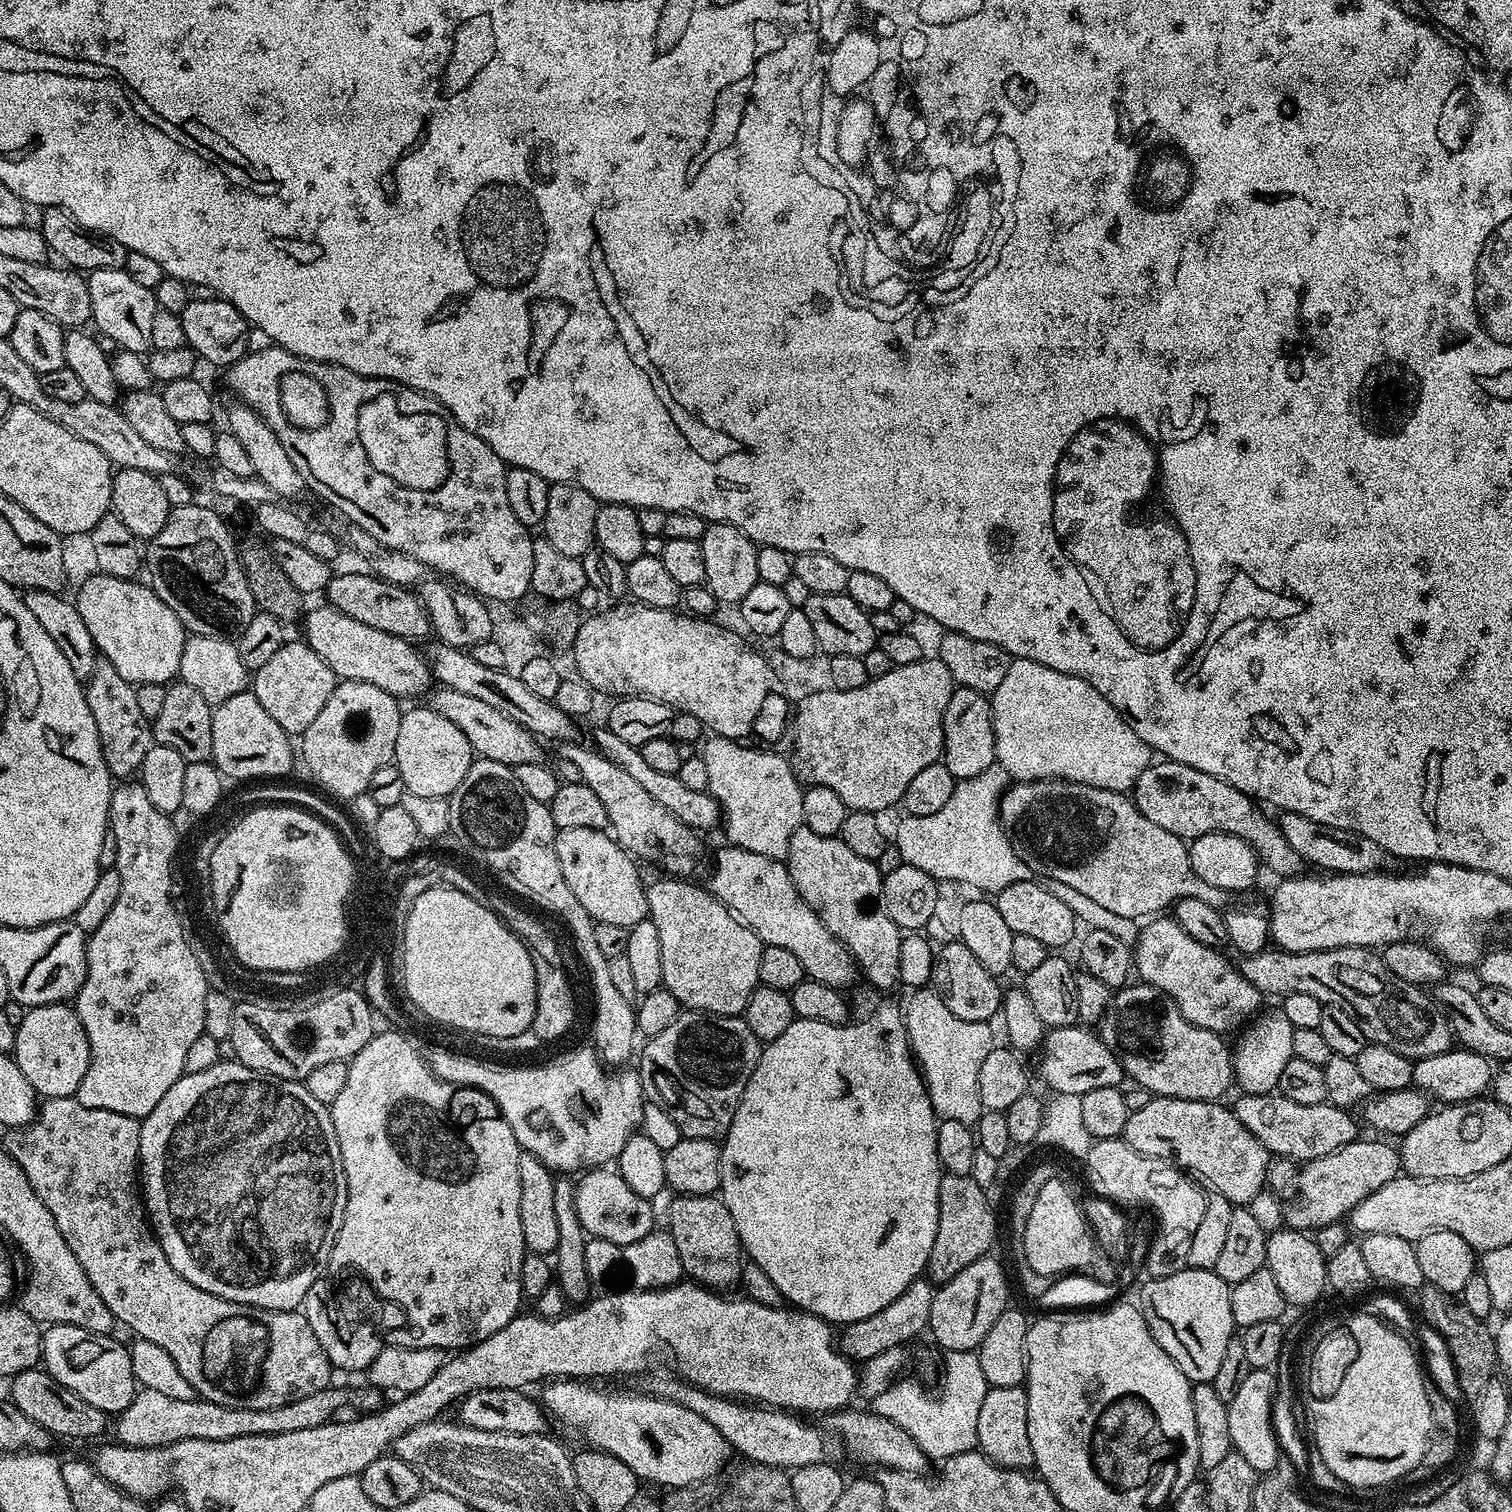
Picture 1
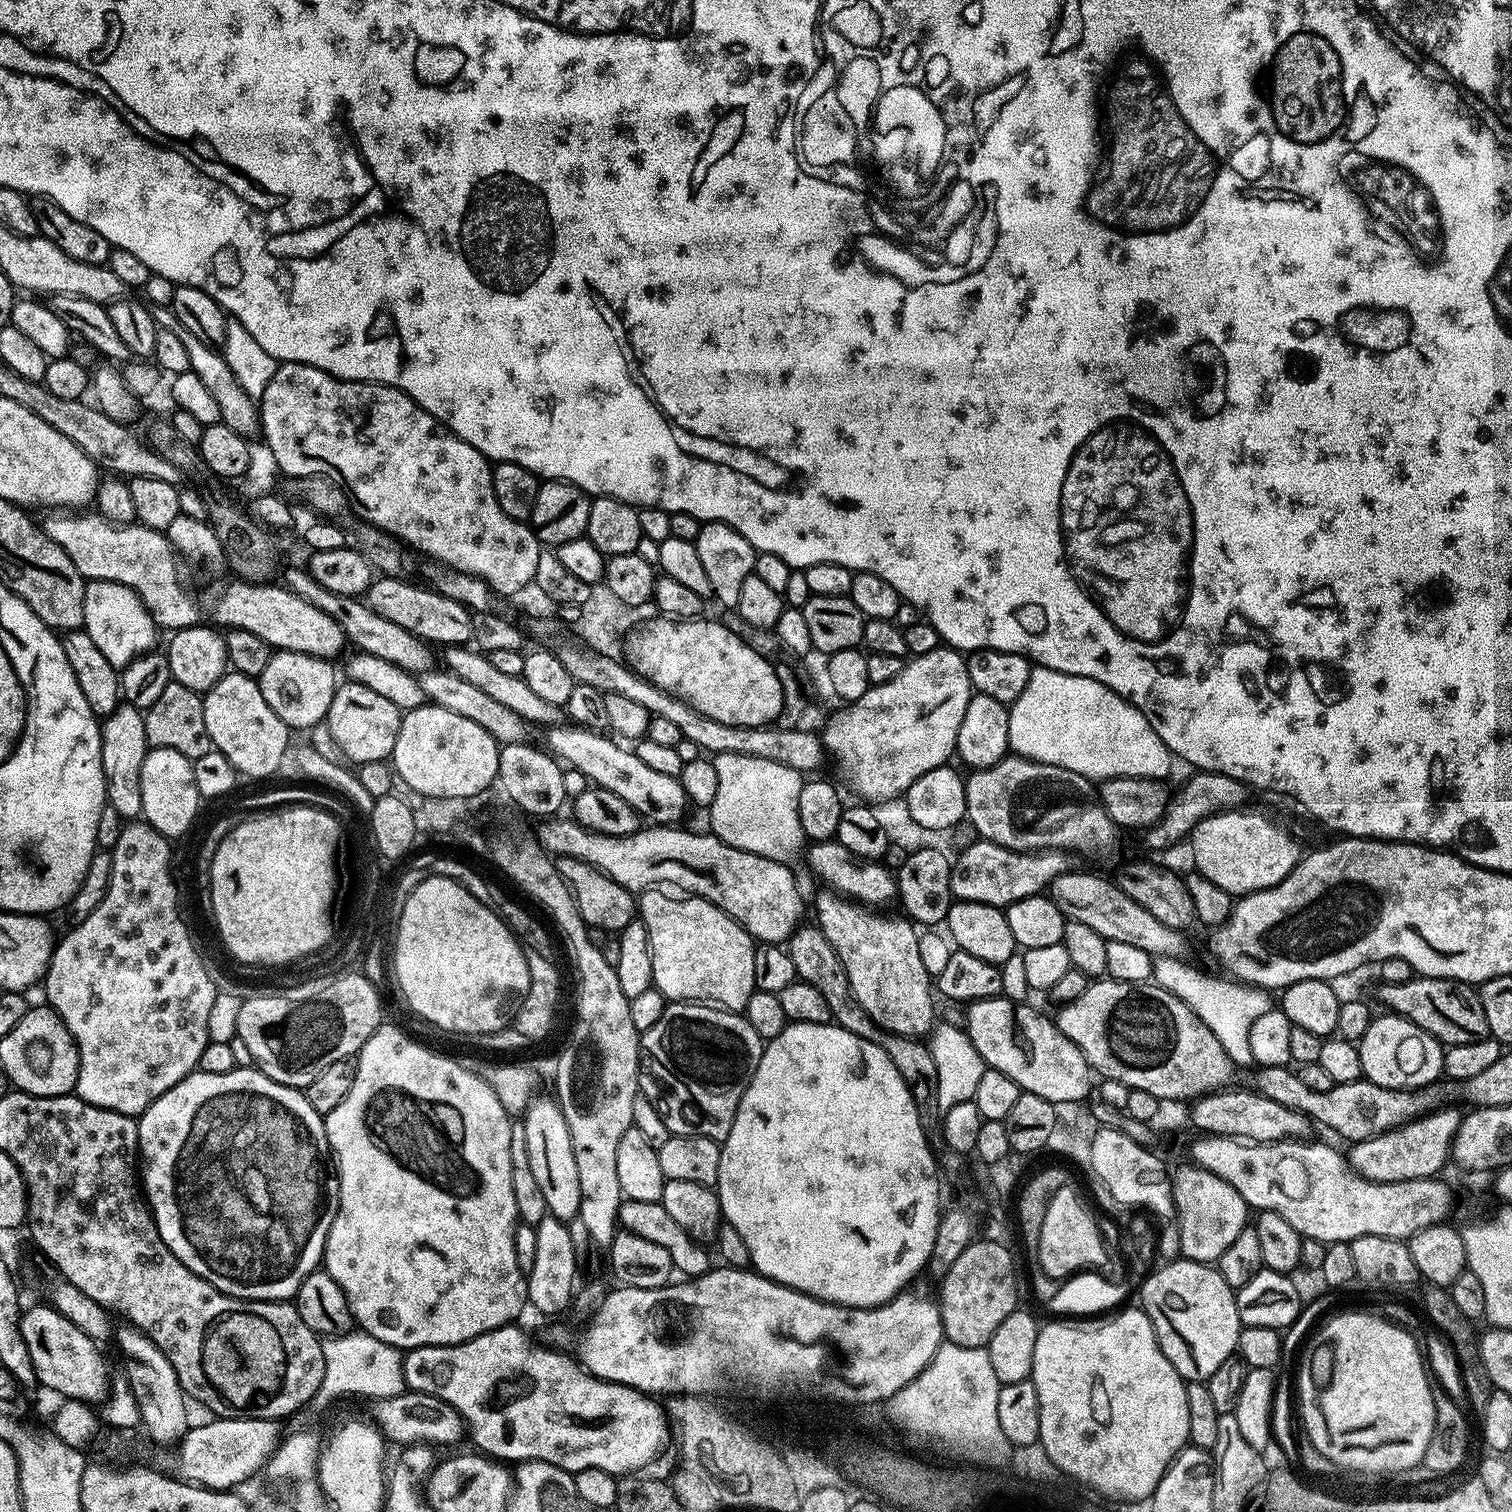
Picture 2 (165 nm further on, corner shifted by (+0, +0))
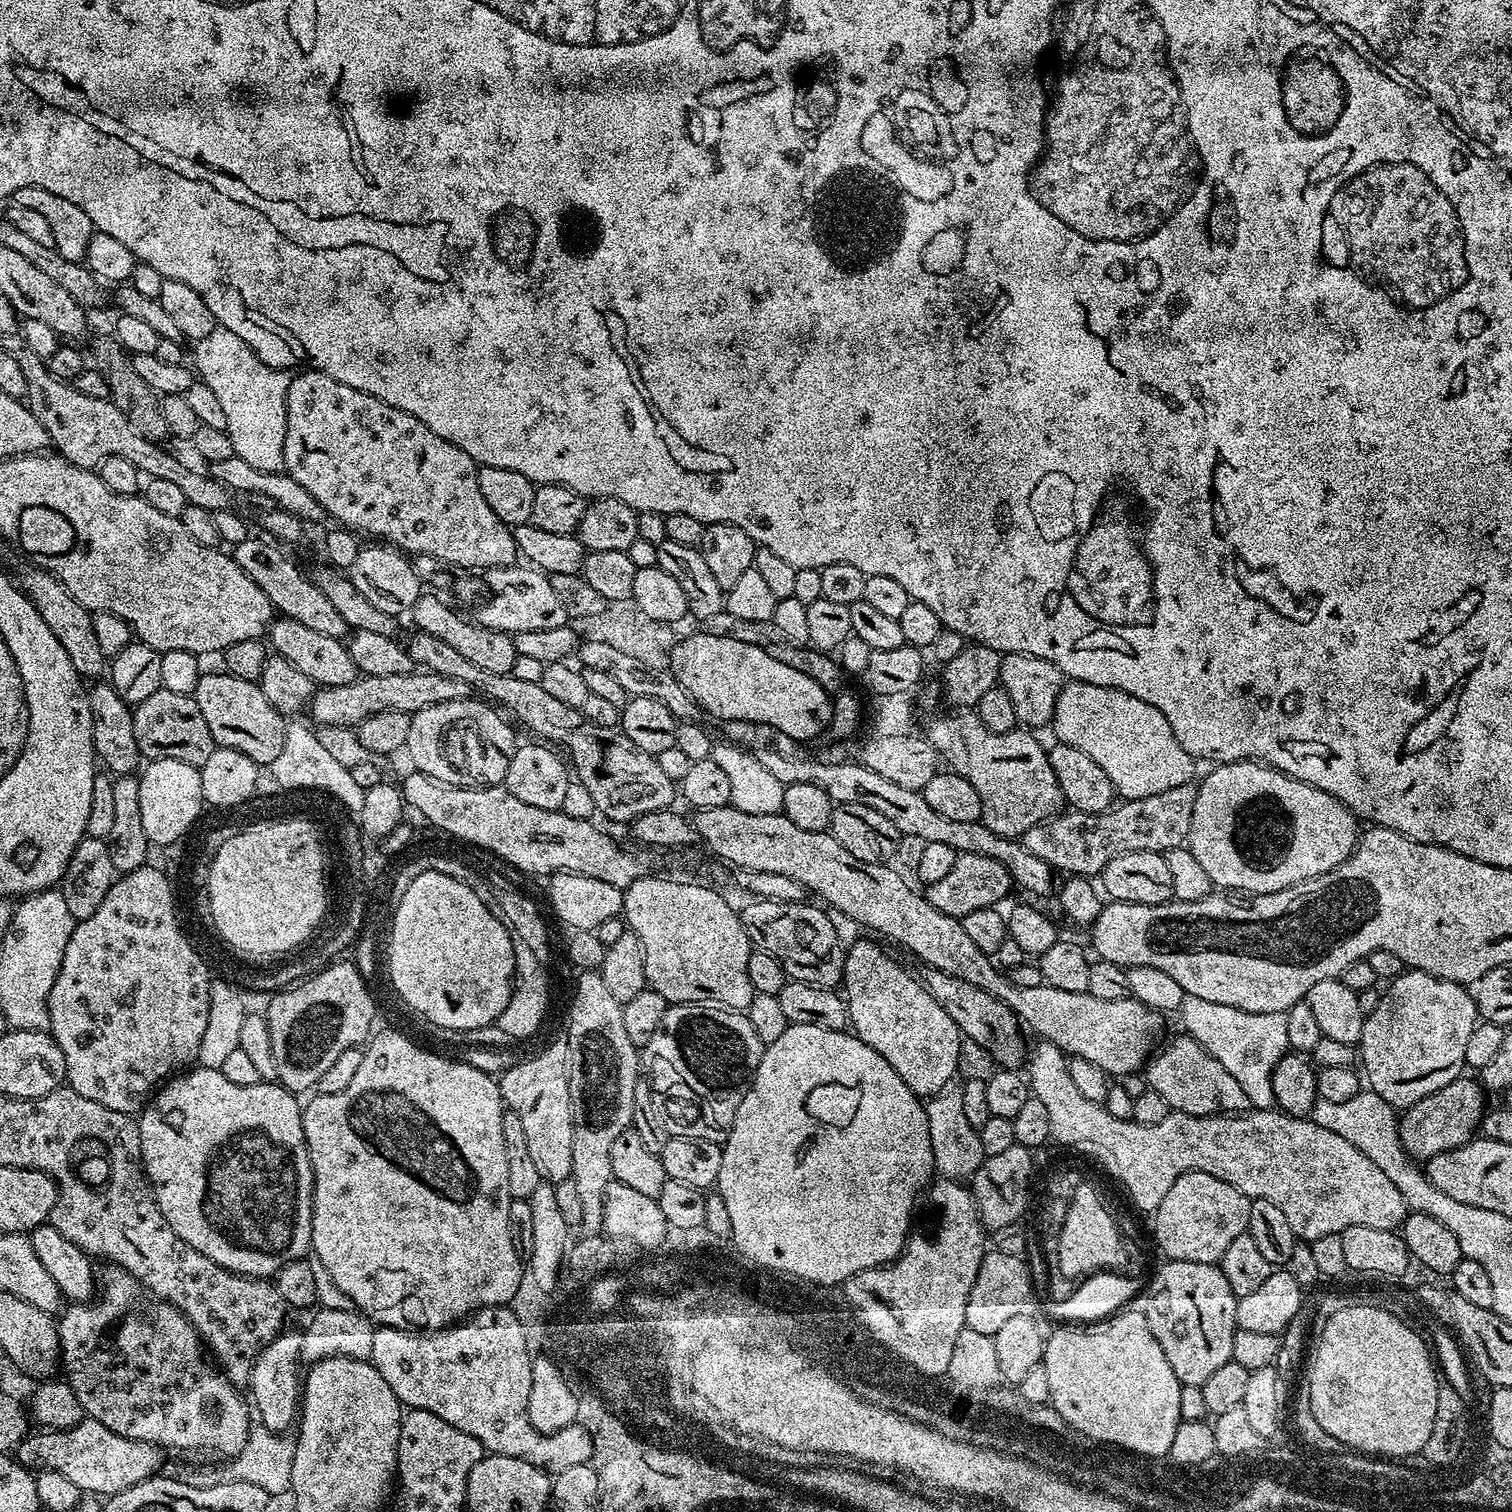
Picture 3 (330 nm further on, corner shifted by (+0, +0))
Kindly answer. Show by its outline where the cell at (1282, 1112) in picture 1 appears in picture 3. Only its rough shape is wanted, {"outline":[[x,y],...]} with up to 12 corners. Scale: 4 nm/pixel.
{"outline":[[1187,1034],[1142,1074],[1173,1112],[1239,1114],[1242,1086]]}

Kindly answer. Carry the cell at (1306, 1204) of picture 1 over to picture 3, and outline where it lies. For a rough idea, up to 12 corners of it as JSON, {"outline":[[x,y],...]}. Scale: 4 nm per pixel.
{"outline":[[1461,1078],[1403,1109],[1400,1146],[1413,1161],[1467,1144],[1486,1092]]}

